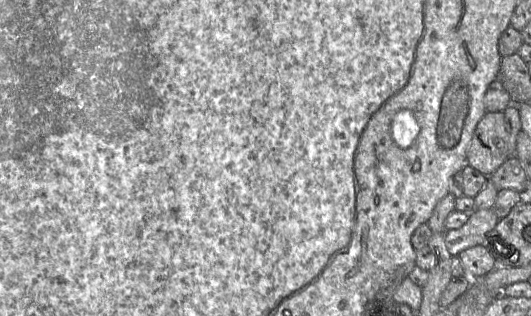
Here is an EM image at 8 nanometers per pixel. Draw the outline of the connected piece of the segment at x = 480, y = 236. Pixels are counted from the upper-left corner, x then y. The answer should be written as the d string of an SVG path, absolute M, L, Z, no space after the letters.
M474 209L462 227L444 233L449 253L458 256L468 248L483 245L485 236L496 227L499 220L493 209Z

